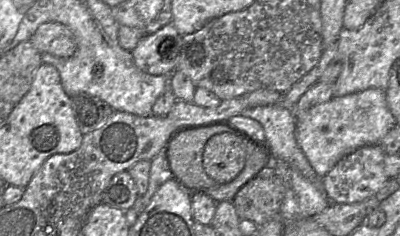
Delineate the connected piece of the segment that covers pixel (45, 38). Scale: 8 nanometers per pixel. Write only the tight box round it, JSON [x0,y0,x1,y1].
[29,23,76,58]

